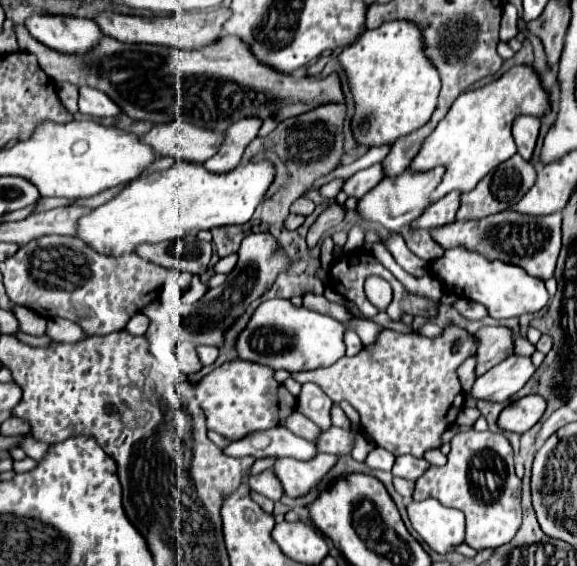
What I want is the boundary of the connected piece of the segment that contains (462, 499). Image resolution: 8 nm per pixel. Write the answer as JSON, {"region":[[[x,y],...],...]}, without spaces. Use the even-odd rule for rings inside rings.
{"region":[[[460,432],[452,438],[450,442],[452,450],[448,454],[448,462],[440,468],[432,466],[424,476],[420,476],[416,480],[416,490],[414,490],[414,500],[426,500],[426,498],[436,498],[438,502],[442,502],[444,506],[450,508],[458,508],[466,514],[466,522],[468,522],[468,536],[466,536],[466,544],[470,544],[476,550],[484,550],[484,548],[498,548],[502,544],[508,544],[520,524],[522,524],[522,480],[516,476],[514,472],[514,456],[512,456],[512,446],[510,442],[504,438],[504,434],[494,434],[494,432]]]}

